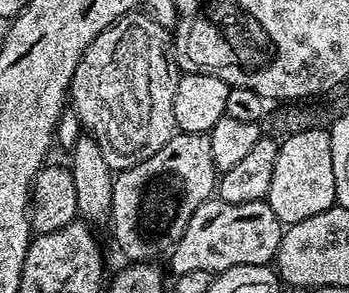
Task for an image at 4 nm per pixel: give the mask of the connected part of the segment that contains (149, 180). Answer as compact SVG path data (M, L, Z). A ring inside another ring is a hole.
M186 131L173 135L155 157L147 157L147 161L131 169L116 172L111 224L118 249L129 261L153 261L158 258L156 255L172 252L195 209L214 198L218 178L208 134Z

